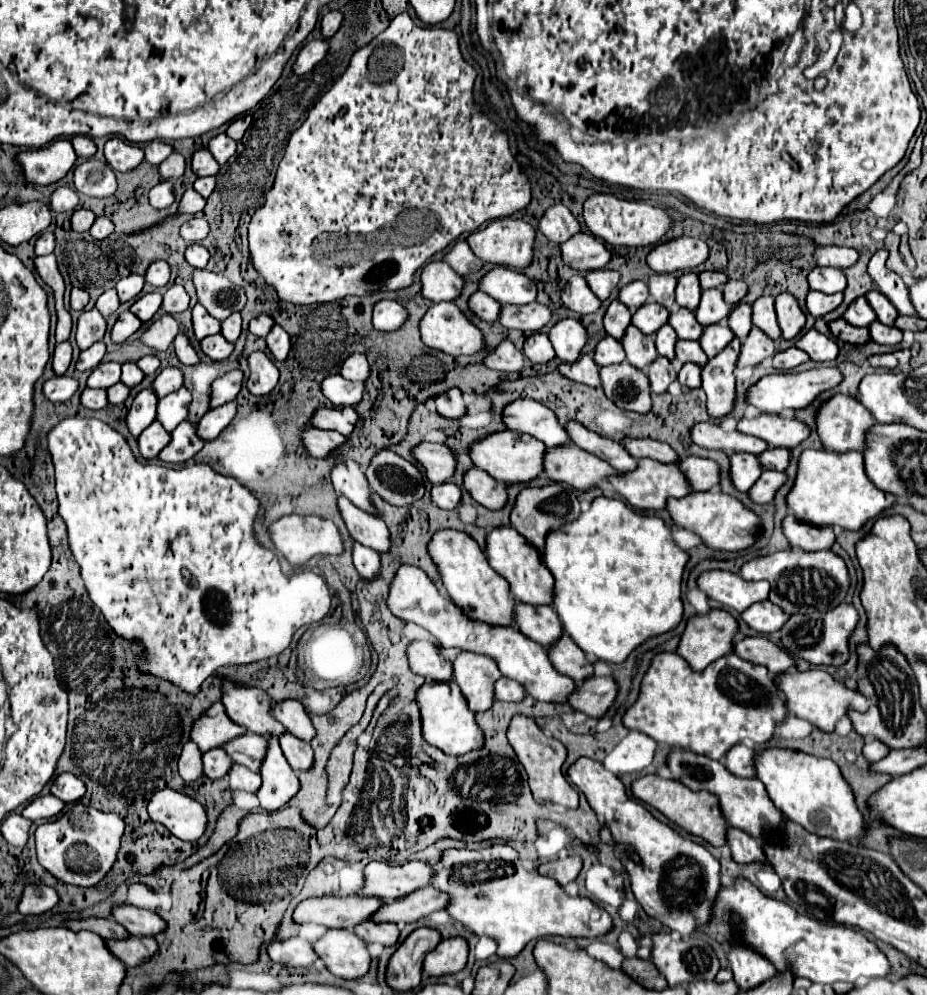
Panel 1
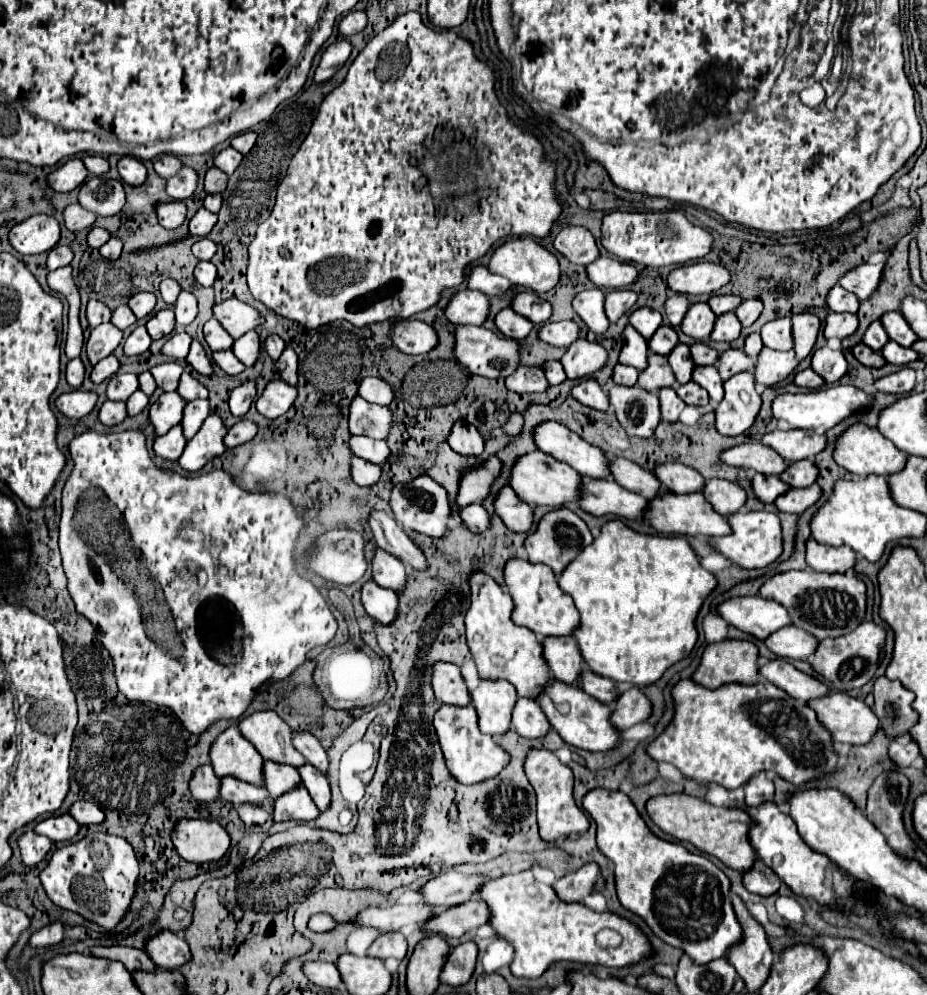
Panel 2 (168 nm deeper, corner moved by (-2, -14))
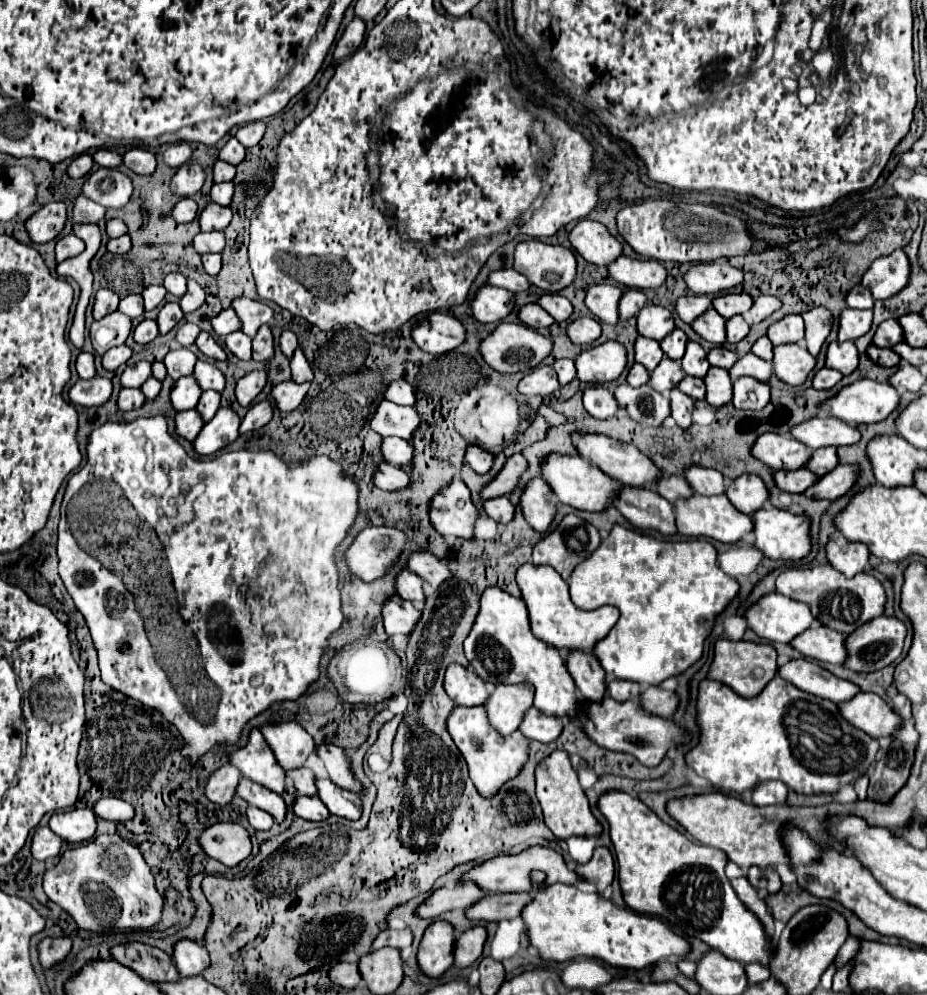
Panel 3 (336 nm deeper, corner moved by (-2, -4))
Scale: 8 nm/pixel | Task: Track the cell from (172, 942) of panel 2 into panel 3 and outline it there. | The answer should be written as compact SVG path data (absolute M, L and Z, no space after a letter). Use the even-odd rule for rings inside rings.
M181 940L175 944L173 962L181 976L199 976L211 964L211 958L207 950L197 942Z

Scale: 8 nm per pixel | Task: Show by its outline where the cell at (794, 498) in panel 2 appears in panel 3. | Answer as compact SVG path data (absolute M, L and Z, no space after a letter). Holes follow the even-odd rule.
M839 464L833 472L819 478L819 482L815 482L815 486L811 486L805 496L837 500L855 486L859 474L861 474L861 470L857 464Z

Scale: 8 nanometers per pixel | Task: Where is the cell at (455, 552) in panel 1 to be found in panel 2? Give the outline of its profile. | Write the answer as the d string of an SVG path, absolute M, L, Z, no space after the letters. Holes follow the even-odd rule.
M473 572L469 576L471 582L471 606L465 614L465 628L467 628L467 644L475 658L479 678L493 678L493 680L507 680L511 682L519 696L537 698L547 680L551 678L551 670L543 660L541 640L523 626L517 626L511 620L513 602L511 596L503 592L503 588L487 574Z

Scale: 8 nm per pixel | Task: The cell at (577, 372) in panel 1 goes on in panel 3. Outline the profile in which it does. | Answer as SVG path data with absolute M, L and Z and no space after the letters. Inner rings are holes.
M591 386L583 392L583 404L585 404L585 410L597 418L597 420L607 420L607 418L613 418L619 404L615 400L615 396L603 388L603 386Z

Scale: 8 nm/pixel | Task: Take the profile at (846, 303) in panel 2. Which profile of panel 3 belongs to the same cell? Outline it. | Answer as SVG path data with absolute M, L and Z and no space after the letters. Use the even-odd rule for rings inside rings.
M855 286L849 290L847 294L847 304L849 308L859 308L859 310L871 310L875 300L871 296L871 292L865 286Z

